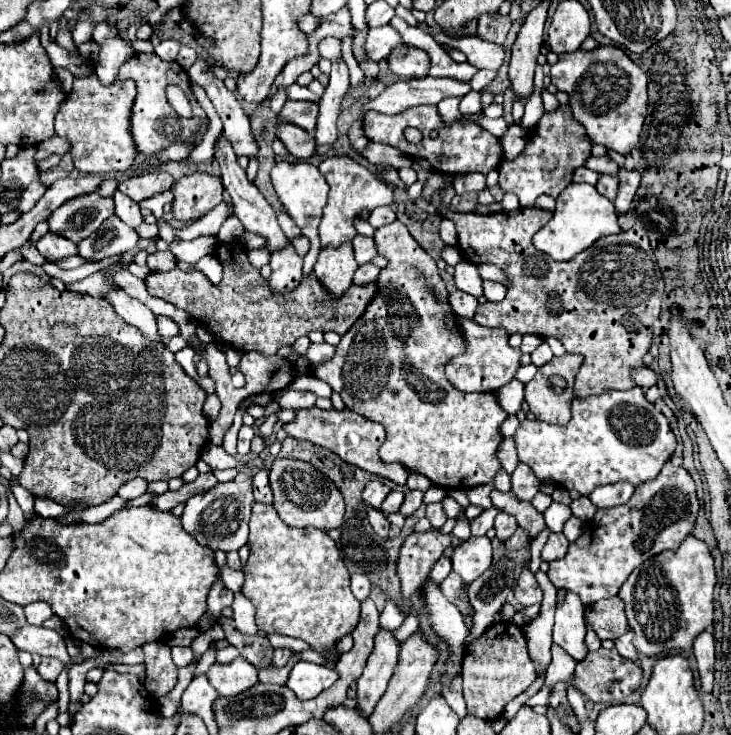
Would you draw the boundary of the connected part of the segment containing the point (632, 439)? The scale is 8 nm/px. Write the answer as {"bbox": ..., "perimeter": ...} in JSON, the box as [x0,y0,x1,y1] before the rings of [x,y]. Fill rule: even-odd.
{"bbox":[514,387,676,495],"perimeter":[[[640,387],[628,391],[608,391],[602,395],[592,395],[572,401],[572,419],[566,425],[550,425],[544,421],[522,421],[514,433],[518,459],[532,467],[534,475],[544,479],[554,479],[560,487],[568,491],[578,491],[580,495],[590,495],[600,485],[610,485],[616,481],[628,481],[634,487],[654,479],[662,465],[672,457],[676,449],[676,437],[668,425],[668,419],[658,411],[646,397]]]}

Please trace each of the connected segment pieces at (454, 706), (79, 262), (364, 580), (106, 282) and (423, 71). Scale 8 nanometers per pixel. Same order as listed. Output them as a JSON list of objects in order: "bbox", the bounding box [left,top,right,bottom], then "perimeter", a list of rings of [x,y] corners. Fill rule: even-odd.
[{"bbox":[442,671,466,719],"perimeter":[[[460,671],[456,673],[456,677],[450,681],[450,685],[442,687],[442,697],[446,699],[446,703],[450,705],[450,709],[458,715],[458,719],[466,717],[466,705],[464,705],[464,697],[460,693]]]},{"bbox":[56,255,96,269],"perimeter":[[[75,255],[72,257],[68,257],[68,259],[64,259],[64,261],[56,261],[56,265],[60,267],[60,269],[75,269],[85,264],[96,263],[90,262],[82,257]]]},{"bbox":[352,575,370,599],"perimeter":[[[352,575],[352,593],[356,599],[366,599],[370,593],[370,581],[366,575]]]},{"bbox":[66,273,116,297],"perimeter":[[[94,273],[90,277],[86,277],[84,281],[78,283],[68,283],[66,289],[68,291],[76,291],[76,293],[88,293],[92,297],[102,297],[104,293],[110,293],[116,287],[116,283],[110,283],[110,279],[102,273]]]},{"bbox":[388,45,430,77],"perimeter":[[[400,45],[388,55],[388,65],[400,77],[424,77],[430,71],[430,57],[422,49]]]}]

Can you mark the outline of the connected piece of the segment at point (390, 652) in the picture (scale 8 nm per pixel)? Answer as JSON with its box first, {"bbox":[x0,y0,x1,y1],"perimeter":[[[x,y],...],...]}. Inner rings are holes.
{"bbox":[358,629,398,717],"perimeter":[[[380,629],[374,639],[374,649],[366,661],[364,673],[358,679],[358,707],[364,717],[372,713],[380,697],[384,695],[388,681],[398,665],[398,641],[392,631]]]}

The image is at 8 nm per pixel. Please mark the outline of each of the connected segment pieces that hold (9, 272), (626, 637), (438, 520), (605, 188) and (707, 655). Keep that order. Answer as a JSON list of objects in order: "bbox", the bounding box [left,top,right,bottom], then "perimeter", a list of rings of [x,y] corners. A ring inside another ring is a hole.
[{"bbox":[2,260,52,287],"perimeter":[[[24,260],[20,263],[15,263],[14,265],[12,265],[12,267],[4,271],[4,273],[2,274],[3,275],[2,287],[7,287],[11,276],[17,272],[32,272],[38,275],[38,277],[42,275],[42,277],[44,277],[46,281],[52,281],[52,277],[50,277],[48,273],[45,273],[41,267],[35,266],[34,264]]]},{"bbox":[614,631,638,661],"perimeter":[[[628,631],[628,633],[624,633],[622,637],[618,637],[618,639],[614,641],[614,645],[616,645],[616,649],[618,649],[618,653],[620,653],[622,657],[626,657],[626,659],[630,659],[630,661],[638,661],[638,651],[634,649],[632,639],[634,639],[634,633]]]},{"bbox":[426,503,448,529],"perimeter":[[[432,503],[432,505],[428,505],[428,507],[426,507],[426,517],[428,517],[428,521],[432,523],[434,529],[440,529],[440,527],[446,523],[446,519],[448,519],[440,503]]]},{"bbox":[596,175,618,201],"perimeter":[[[600,175],[598,183],[596,183],[596,189],[606,195],[610,201],[614,201],[616,197],[616,191],[618,191],[618,179],[616,177],[610,177],[610,175]]]},{"bbox":[694,629,714,693],"perimeter":[[[710,629],[696,637],[694,655],[698,661],[698,675],[700,675],[702,691],[710,693],[712,681],[714,681],[714,637],[712,637]]]}]

